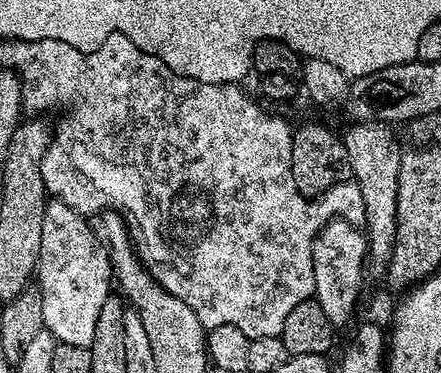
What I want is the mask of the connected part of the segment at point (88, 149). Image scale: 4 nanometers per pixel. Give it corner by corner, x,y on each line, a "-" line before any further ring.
109,38
109,42
102,40
105,46
99,44
97,50
83,51
79,48
71,48
71,44
63,44
59,40
49,40
49,48
45,52
45,56
51,56
51,62
25,62
21,64
21,72
17,75
21,81
21,105
26,111
30,110
32,106
45,106
45,102
53,102
53,98
81,98
81,102
85,102
85,98
121,98
121,102
141,102
141,110
137,110
137,130
141,130
141,134
145,134
145,138
51,138
47,152
41,161
41,173
45,181
45,189
54,199
65,202
71,208
75,208
83,215
92,215
92,210
96,206
105,206
101,208
112,208
114,211
120,212
125,220
126,226
129,228
129,237
133,240
135,253
142,266
145,267
148,275
152,278
158,286
162,286
167,292
171,292
179,300
183,300
183,304
187,304
191,308
191,312
195,312
195,316
199,316
201,325
205,327
206,331
219,328
223,324
235,324
235,328
239,328
239,332
243,332
243,336
247,336
250,340
258,338
259,336
278,336
283,328
283,320
287,316
287,312
291,312
291,308
295,308
295,304
303,304
303,300
313,298
313,289
315,288
315,268
313,267
313,237
321,231
322,226
326,226
332,218
342,218
354,224
364,223
365,209
363,208
363,192
359,192
359,184
352,180
348,182
340,182
331,187
327,192
318,194
313,197
306,197
299,192
299,188
295,188
295,180
291,180
291,144
293,143
293,130
288,126
283,119
277,114
268,114
264,110
264,105
256,106
247,95
240,89
237,84
226,84
220,86
219,84
203,84
199,80
191,80
182,74
176,74
171,68
167,68
167,64
163,64
161,58
155,57
153,54
147,53
145,50
140,50
137,45
129,38

